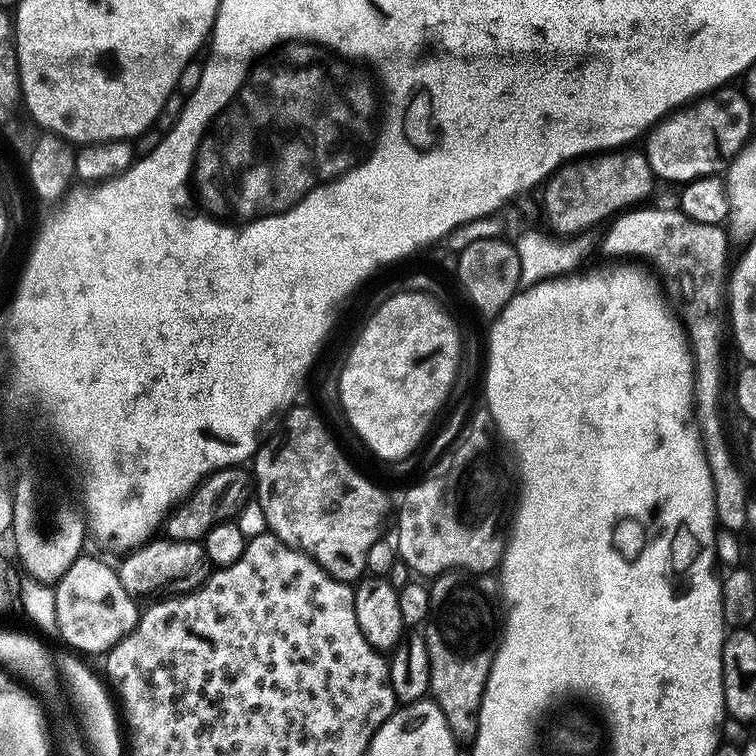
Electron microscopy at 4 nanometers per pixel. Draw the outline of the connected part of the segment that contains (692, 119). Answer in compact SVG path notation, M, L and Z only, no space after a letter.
M736 86L715 89L673 110L648 129L642 151L648 157L648 171L653 177L661 176L683 186L689 180L715 176L727 169L753 135L753 105L739 87L732 87Z

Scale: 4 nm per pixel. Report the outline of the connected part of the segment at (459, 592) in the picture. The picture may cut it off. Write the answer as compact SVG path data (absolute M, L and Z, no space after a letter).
M463 570L441 572L431 581L426 639L430 658L430 696L446 714L457 741L476 738L482 694L502 635L502 597L495 575Z

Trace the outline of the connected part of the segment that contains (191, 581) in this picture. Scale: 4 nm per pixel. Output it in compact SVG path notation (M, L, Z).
M153 538L132 549L121 560L124 561L118 564L116 573L126 594L130 594L137 602L155 602L161 598L184 596L195 588L201 588L214 571L203 543L194 540Z

